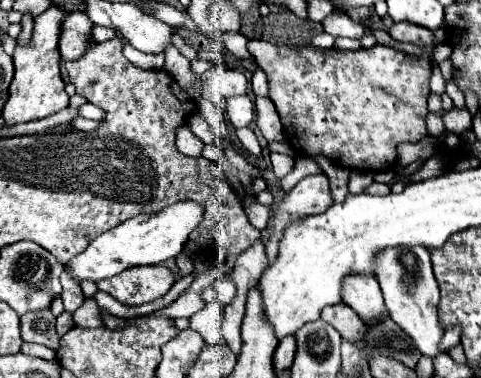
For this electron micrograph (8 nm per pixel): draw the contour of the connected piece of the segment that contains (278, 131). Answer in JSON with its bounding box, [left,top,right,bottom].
[255,97,283,143]

